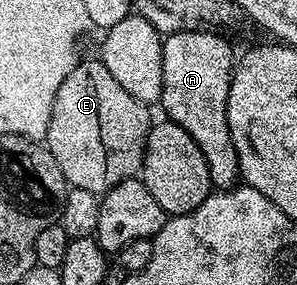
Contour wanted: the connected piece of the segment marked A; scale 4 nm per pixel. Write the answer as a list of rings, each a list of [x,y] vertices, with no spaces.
[[[174,32],[167,35],[163,39],[164,47],[162,48],[162,96],[159,105],[164,106],[167,121],[178,124],[186,132],[190,132],[190,136],[194,140],[194,144],[198,144],[198,148],[202,148],[202,156],[206,156],[206,168],[210,168],[210,180],[213,187],[217,191],[223,192],[231,190],[237,185],[240,178],[240,161],[238,160],[238,152],[234,148],[234,140],[230,136],[230,124],[228,123],[228,97],[230,96],[230,84],[232,83],[232,71],[234,69],[234,58],[232,62],[232,46],[227,42],[223,33],[211,34],[210,32]]]

